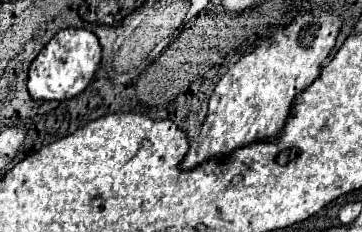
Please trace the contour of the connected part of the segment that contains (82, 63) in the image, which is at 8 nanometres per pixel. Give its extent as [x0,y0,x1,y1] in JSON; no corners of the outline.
[28,28,102,100]

